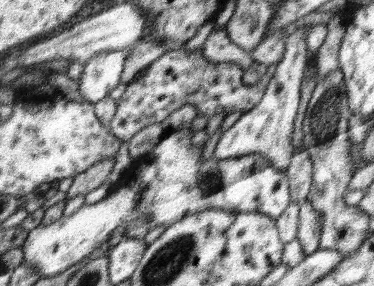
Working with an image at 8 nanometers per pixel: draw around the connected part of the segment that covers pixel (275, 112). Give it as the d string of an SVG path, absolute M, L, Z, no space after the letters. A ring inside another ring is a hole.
M300 27L284 37L285 52L281 61L276 64L272 80L269 81L264 99L256 109L243 113L241 118L223 133L216 144L212 161L225 160L230 157L241 157L250 153L259 153L267 158L273 167L285 171L295 154L292 145L295 130L295 118L301 104L301 80L305 72L310 52L306 41L306 27Z

